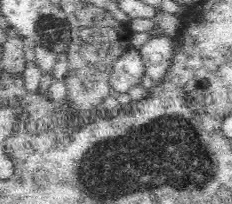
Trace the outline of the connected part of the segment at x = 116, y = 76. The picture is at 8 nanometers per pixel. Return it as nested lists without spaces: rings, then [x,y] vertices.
[[[128,44],[124,52],[113,61],[108,84],[118,93],[127,94],[131,88],[141,84],[145,75],[146,65],[139,47],[135,50],[132,45]]]

